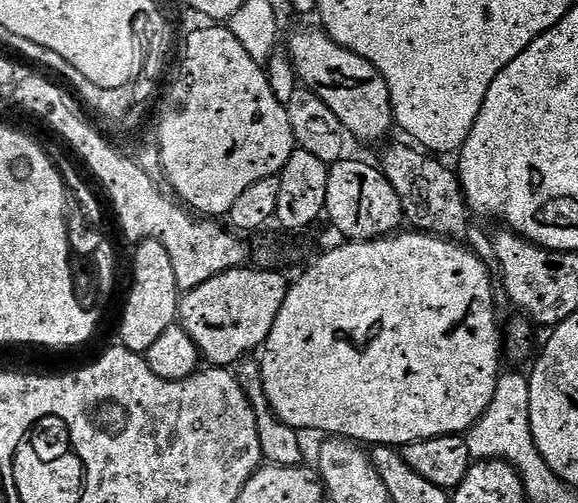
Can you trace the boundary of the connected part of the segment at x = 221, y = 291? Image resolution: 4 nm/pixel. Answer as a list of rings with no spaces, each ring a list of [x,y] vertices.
[[[257,266],[229,268],[181,297],[178,320],[207,365],[237,365],[265,345],[290,289],[288,280],[279,272]]]

